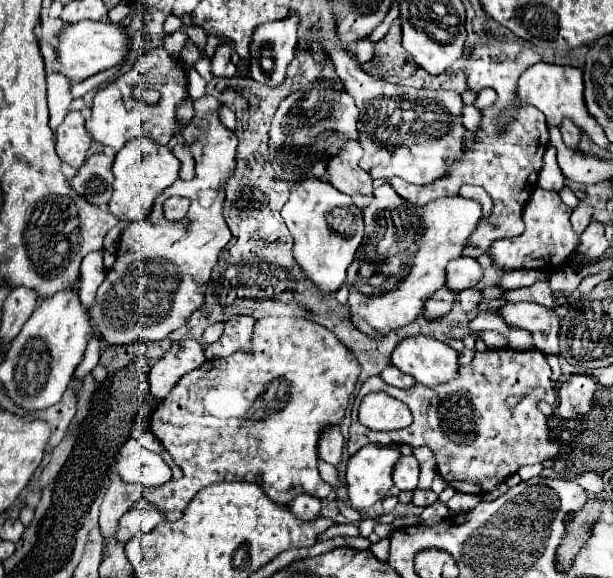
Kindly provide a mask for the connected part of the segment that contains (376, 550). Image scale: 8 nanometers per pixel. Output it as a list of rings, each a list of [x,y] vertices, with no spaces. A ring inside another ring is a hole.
[[[383,538],[383,540],[375,542],[375,544],[371,544],[371,552],[373,552],[379,560],[387,560],[387,556],[389,556],[389,538]]]

